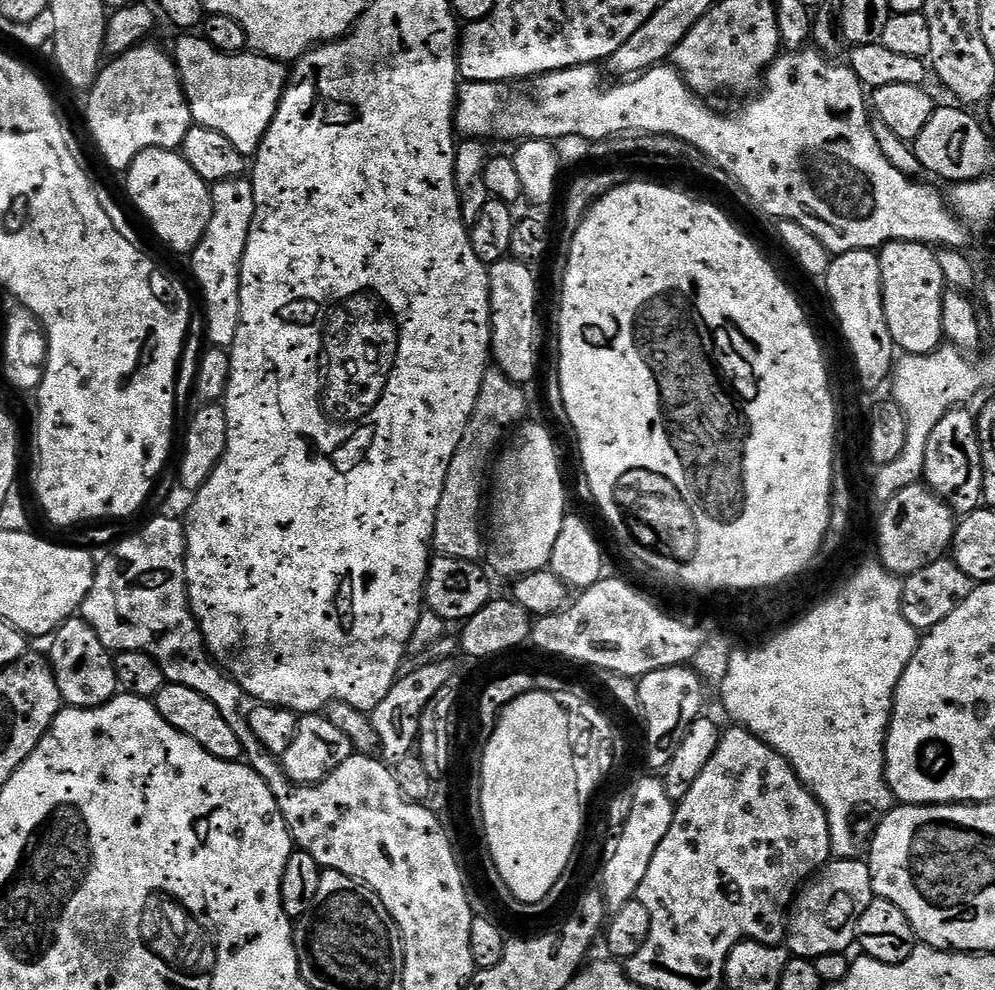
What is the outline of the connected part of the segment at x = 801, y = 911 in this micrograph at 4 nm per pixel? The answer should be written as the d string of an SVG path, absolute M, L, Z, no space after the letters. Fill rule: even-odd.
M832 858L829 859L828 863L816 873L815 876L811 877L801 887L800 891L796 893L792 907L788 913L788 923L786 925L786 947L793 957L796 958L815 958L822 954L834 954L835 952L847 953L848 947L853 947L856 944L856 931L858 930L858 918L862 918L862 914L866 914L866 906L870 906L870 902L874 898L872 890L872 879L870 878L870 870L868 869L867 863L860 858Z

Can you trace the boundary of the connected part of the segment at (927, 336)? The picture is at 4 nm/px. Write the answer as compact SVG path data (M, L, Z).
M892 240L878 252L880 269L882 270L882 298L884 299L884 313L886 326L892 335L893 345L901 353L910 356L925 356L936 348L941 347L945 339L942 330L942 298L946 291L942 266L938 266L936 252L927 244L915 244L905 240Z

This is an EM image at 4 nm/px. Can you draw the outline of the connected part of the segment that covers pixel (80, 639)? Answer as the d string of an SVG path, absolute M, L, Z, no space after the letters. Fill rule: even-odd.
M82 618L62 622L50 637L52 673L58 682L61 701L69 708L97 708L117 695L116 675L112 665L113 653L94 634L92 627Z

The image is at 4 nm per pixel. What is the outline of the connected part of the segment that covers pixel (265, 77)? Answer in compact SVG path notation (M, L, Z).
M180 34L176 40L176 49L170 55L176 62L176 69L184 87L184 93L190 106L193 124L201 124L203 128L218 130L218 134L226 134L230 143L245 158L255 157L260 149L262 138L268 132L270 122L280 105L284 87L288 84L289 69L281 61L271 60L269 56L259 54L237 54L227 56L225 52L214 50L196 34Z

